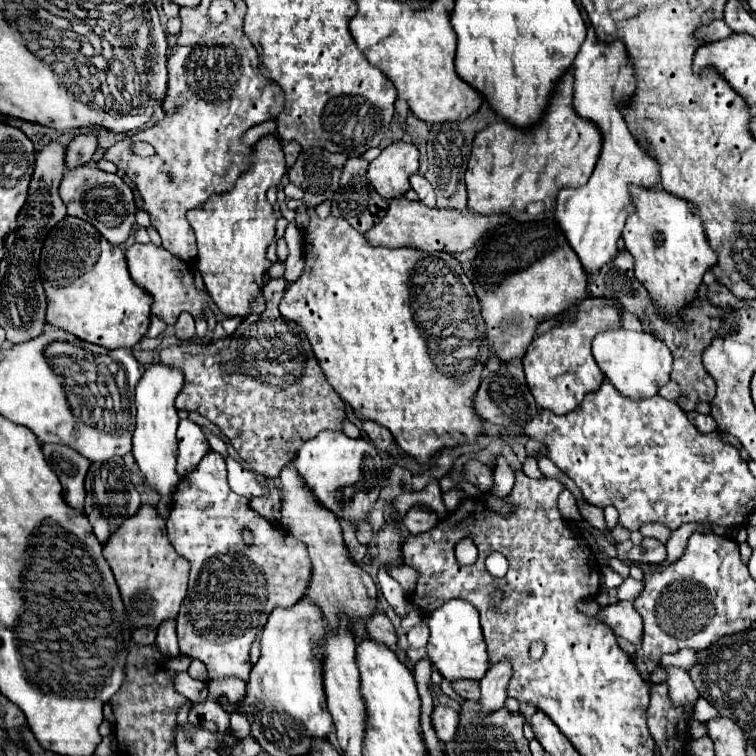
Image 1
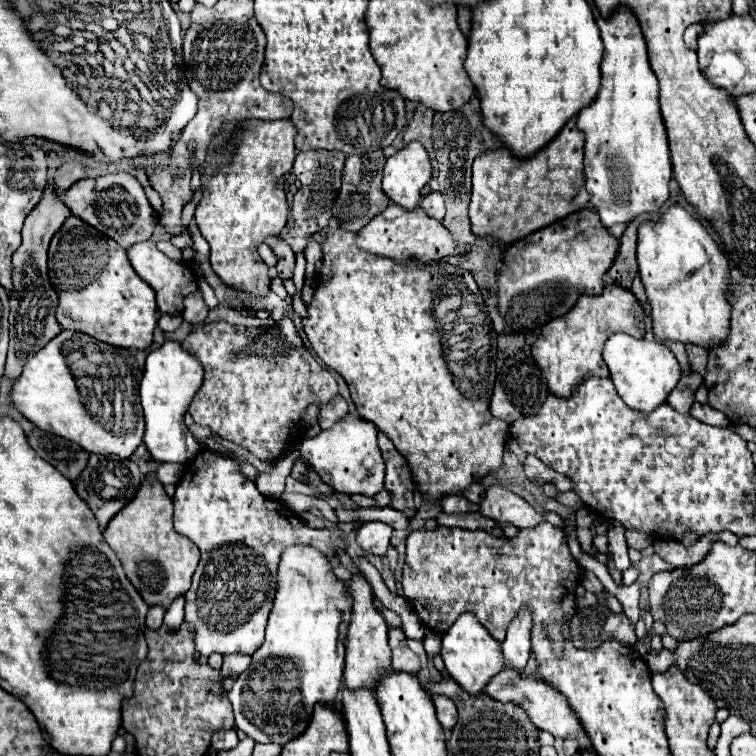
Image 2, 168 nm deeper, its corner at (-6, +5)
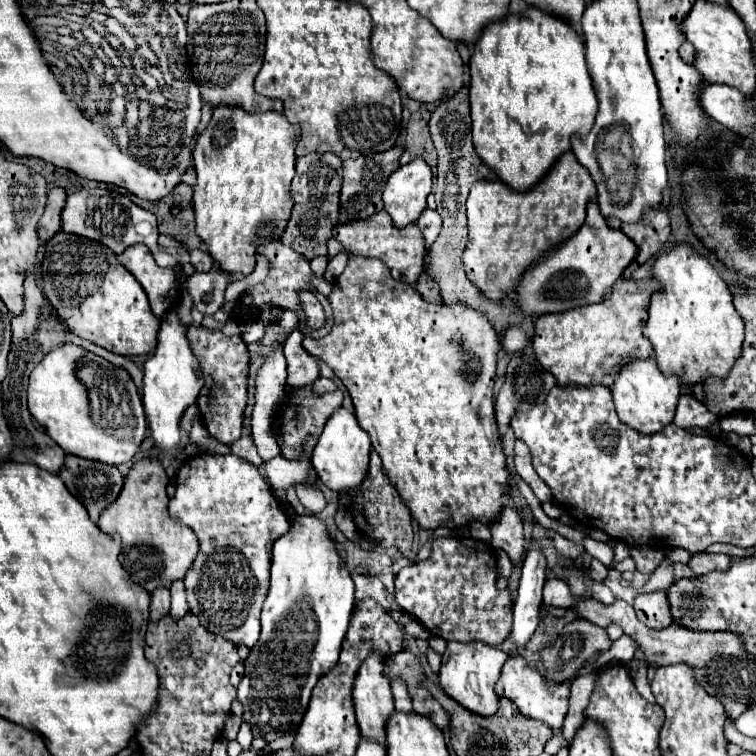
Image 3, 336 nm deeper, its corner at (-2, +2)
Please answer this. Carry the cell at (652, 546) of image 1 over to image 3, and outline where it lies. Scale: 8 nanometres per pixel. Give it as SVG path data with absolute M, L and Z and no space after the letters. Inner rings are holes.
M696 553L692 559L690 559L690 567L696 575L704 575L704 573L712 573L712 571L724 571L728 569L728 565L732 563L732 557L730 555L708 555L708 553Z

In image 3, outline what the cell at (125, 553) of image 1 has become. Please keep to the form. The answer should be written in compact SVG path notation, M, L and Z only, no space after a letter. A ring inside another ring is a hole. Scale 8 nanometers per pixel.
M144 457L130 467L130 473L124 477L124 489L120 497L104 509L100 515L98 527L104 533L118 533L122 537L120 563L128 571L134 583L146 587L152 593L156 587L170 587L176 579L184 579L184 573L190 569L198 553L198 537L180 525L180 521L168 515L168 495L166 495L168 475L158 459Z

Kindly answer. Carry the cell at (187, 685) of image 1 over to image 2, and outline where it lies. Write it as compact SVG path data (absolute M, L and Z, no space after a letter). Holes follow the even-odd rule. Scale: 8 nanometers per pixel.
M292 546L282 554L278 568L278 588L274 598L274 608L266 626L264 644L252 654L252 664L246 672L238 676L234 686L226 690L222 682L208 682L208 692L224 696L230 700L236 716L236 728L246 732L256 742L274 742L284 746L286 742L304 734L310 724L312 710L316 704L332 706L342 684L344 674L344 634L340 632L340 622L344 614L344 632L350 622L350 596L346 584L336 580L324 554L310 546Z

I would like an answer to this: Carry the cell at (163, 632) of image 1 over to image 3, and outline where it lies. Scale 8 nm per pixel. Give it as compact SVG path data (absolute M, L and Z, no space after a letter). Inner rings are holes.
M176 581L176 585L170 587L170 593L172 593L170 615L172 615L172 619L182 619L190 611L188 601L186 601L186 593L184 593L184 581Z

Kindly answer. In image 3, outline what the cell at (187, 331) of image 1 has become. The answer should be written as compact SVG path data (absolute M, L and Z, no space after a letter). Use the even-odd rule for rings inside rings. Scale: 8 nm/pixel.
M212 269L208 273L194 273L192 277L188 277L186 287L198 311L202 315L212 315L222 307L228 283L230 283L228 273L224 273L222 269Z

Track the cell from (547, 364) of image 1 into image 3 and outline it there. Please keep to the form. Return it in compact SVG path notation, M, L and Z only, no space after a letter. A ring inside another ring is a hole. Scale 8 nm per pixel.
M618 279L614 291L608 299L576 307L564 313L546 313L536 321L534 353L542 367L548 369L560 387L566 385L604 385L612 387L616 377L616 365L628 361L628 357L652 357L650 341L644 337L642 329L648 319L648 305L652 293L660 285L652 279Z

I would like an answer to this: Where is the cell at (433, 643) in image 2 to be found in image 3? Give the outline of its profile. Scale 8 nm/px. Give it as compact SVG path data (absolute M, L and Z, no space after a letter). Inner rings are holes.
M402 613L402 617L400 617L400 623L402 623L402 627L404 627L404 631L410 635L410 637L414 637L414 639L428 639L430 637L430 633L428 633L428 629L424 629L424 625L420 625L414 617L410 617L408 613Z

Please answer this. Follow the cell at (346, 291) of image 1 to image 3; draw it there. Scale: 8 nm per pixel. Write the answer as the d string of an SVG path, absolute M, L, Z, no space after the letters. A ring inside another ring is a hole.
M350 257L348 259L348 265L346 265L344 273L338 277L336 287L330 293L328 301L330 301L332 311L334 311L332 333L322 337L322 339L306 337L302 341L302 345L310 355L328 363L334 369L336 377L346 385L346 389L352 397L352 403L354 403L354 413L358 417L358 423L370 435L374 451L380 453L380 457L382 457L384 473L386 473L388 481L396 487L396 491L400 493L404 505L410 509L412 519L422 529L468 527L472 521L492 525L498 519L500 511L504 509L502 497L508 493L510 473L506 469L506 457L504 457L504 451L500 445L500 435L498 435L496 417L494 417L494 377L496 377L496 353L500 349L500 343L498 343L496 331L492 329L488 319L482 313L468 309L466 305L432 305L432 303L424 301L418 295L418 291L412 289L412 285L402 283L402 281L394 281L388 267L382 261L368 259L368 257Z

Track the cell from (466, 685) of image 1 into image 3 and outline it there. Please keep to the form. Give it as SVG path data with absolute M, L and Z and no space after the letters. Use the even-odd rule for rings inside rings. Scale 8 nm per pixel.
M510 655L508 661L504 663L502 675L500 675L498 683L496 683L496 693L498 693L498 697L508 697L512 703L516 703L524 717L544 721L544 723L548 723L552 727L554 733L558 733L562 723L564 723L564 715L568 711L570 687L572 687L572 681L564 683L564 685L558 685L558 687L548 687L544 683L542 675L538 673L538 669L530 667L524 657Z

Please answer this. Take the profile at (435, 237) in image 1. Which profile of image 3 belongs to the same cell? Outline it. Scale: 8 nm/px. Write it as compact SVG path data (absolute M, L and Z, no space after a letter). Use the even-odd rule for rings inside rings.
M384 209L364 221L336 225L332 229L332 235L334 235L334 239L338 239L342 243L344 251L348 255L380 259L392 271L392 277L396 281L404 281L410 285L418 281L418 277L424 271L424 263L428 261L428 253L424 251L426 247L424 247L424 239L422 239L420 229L416 225L408 225L406 229L396 229Z

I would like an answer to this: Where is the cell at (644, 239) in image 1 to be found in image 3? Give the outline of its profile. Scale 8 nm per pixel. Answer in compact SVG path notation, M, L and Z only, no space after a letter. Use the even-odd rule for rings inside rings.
M680 243L662 253L654 261L654 279L664 285L664 291L654 293L650 301L650 317L644 335L656 351L658 367L672 373L684 385L694 387L708 379L724 379L744 343L744 323L734 309L730 289L706 257L692 251L690 245Z

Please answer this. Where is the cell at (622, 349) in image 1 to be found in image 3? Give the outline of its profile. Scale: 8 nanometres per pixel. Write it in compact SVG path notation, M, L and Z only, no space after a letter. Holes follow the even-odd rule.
M650 357L646 361L636 359L636 361L628 363L626 367L622 367L620 373L616 375L612 395L614 395L616 413L618 413L620 421L630 425L634 431L640 431L642 435L652 435L652 433L664 429L664 425L672 423L676 403L680 397L680 381L674 375L664 375L658 369L654 357Z

